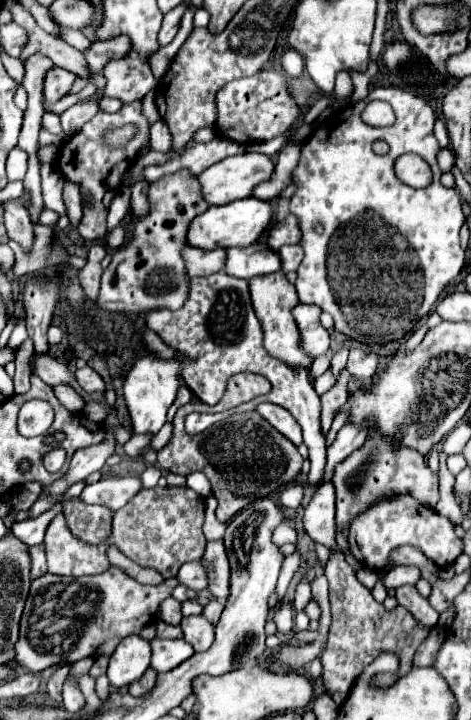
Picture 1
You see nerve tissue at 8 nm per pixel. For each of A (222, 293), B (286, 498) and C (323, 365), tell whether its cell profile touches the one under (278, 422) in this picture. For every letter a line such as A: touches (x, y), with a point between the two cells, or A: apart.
A: touches (289, 413)
B: apart
C: apart

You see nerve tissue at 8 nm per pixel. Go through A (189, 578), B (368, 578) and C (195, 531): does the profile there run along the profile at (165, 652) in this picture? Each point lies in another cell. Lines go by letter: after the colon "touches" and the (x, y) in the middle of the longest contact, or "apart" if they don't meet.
A: apart
B: apart
C: apart

